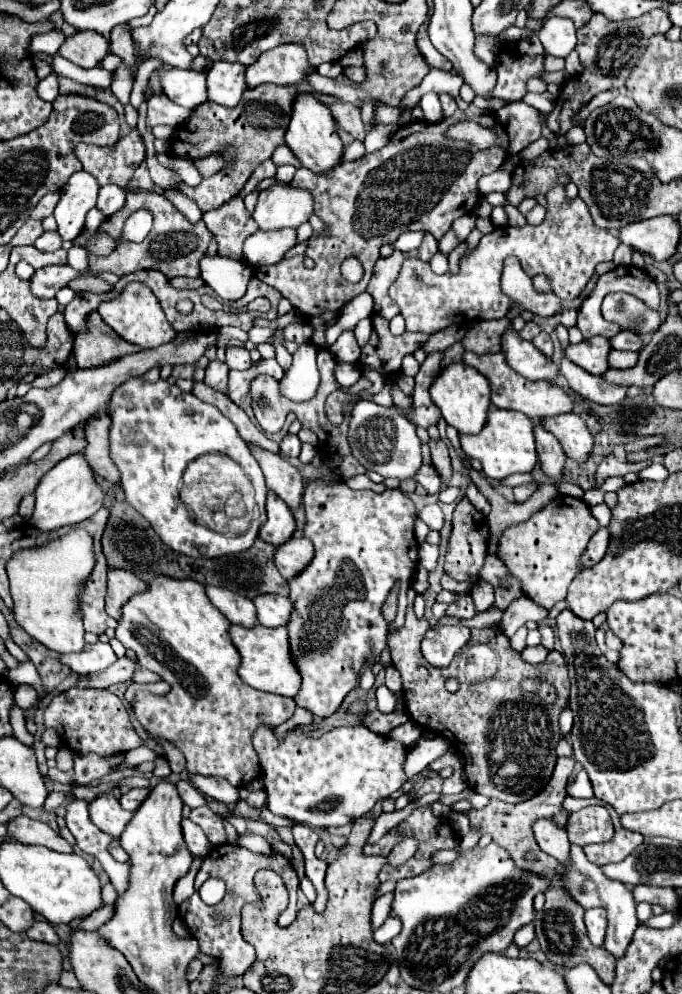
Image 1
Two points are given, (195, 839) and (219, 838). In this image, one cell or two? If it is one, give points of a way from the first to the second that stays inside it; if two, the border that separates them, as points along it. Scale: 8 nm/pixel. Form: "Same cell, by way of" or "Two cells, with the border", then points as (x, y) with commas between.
Two cells, with the border (188, 818), (192, 822), (195, 822), (198, 826), (200, 826), (200, 828), (202, 828), (204, 834), (208, 837), (209, 845), (211, 847)

